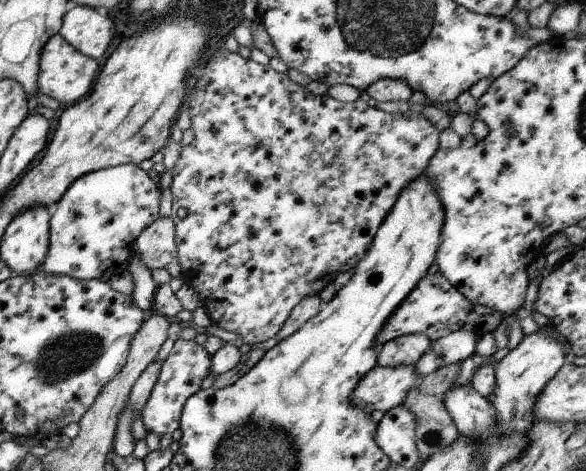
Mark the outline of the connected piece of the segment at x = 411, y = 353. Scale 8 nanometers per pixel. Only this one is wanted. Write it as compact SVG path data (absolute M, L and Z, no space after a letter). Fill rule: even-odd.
M422 333L399 336L380 346L377 364L383 367L414 365L430 343L430 338Z

